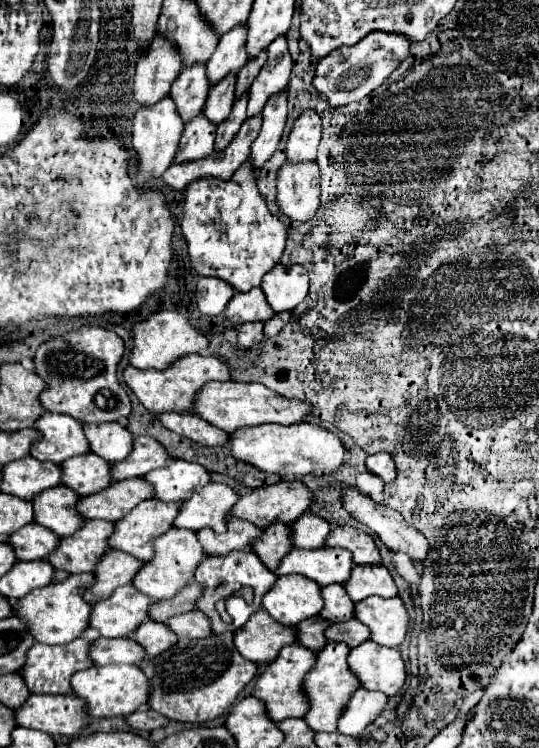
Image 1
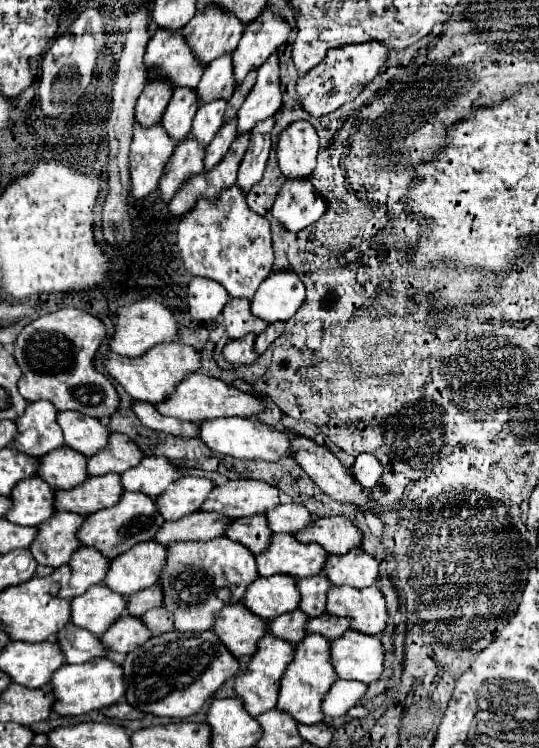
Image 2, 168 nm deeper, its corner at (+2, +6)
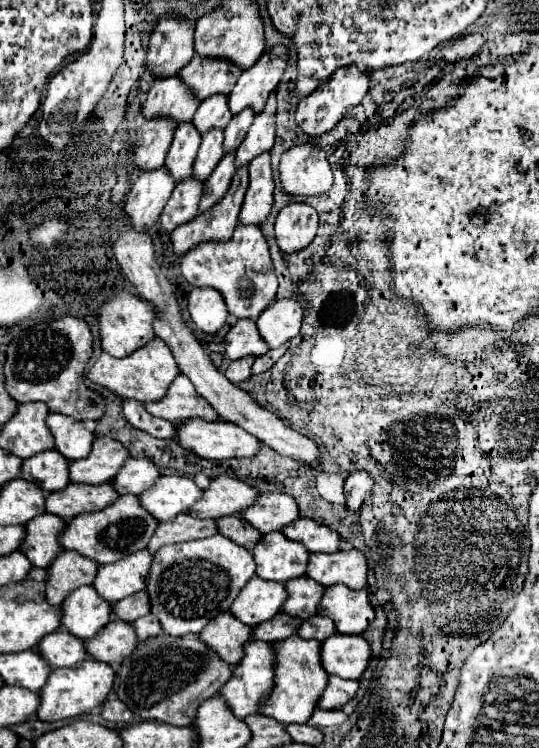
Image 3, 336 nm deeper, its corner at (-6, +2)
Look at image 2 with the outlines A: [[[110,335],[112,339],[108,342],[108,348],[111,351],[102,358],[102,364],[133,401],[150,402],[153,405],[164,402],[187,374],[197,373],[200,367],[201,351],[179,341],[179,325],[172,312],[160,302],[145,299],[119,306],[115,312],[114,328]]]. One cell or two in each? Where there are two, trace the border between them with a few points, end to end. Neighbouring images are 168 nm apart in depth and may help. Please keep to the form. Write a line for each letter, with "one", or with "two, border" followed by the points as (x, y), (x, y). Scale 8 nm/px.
A: two, border (178, 341), (161, 341), (134, 358), (111, 351)

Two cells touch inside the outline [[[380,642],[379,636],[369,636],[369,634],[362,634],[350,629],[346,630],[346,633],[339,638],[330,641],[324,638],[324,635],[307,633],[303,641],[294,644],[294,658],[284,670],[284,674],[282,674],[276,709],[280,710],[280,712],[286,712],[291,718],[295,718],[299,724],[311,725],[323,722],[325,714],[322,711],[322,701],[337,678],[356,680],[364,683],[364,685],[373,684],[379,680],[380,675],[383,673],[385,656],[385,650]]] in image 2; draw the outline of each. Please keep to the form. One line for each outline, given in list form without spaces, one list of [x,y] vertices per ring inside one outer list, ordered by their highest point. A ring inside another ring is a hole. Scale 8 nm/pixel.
[[[350,629],[339,638],[330,640],[332,666],[336,675],[364,685],[375,683],[383,673],[385,650],[380,642],[379,636]]]
[[[307,633],[303,641],[294,644],[294,658],[282,674],[276,709],[286,712],[299,724],[311,725],[323,722],[325,714],[322,711],[322,701],[337,678],[339,676],[332,666],[331,646],[328,639],[318,633]]]

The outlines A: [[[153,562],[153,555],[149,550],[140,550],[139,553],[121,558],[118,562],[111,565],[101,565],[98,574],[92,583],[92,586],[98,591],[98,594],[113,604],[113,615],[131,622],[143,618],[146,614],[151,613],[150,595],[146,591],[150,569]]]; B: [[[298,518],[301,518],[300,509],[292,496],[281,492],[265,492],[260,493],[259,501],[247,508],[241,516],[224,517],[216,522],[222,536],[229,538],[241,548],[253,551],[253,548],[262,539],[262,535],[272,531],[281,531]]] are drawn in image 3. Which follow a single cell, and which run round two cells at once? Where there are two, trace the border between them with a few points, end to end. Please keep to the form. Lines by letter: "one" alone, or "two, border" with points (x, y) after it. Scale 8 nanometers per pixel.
A: two, border (145, 590), (136, 591), (122, 597), (113, 604)
B: two, border (240, 516), (252, 525), (263, 534)

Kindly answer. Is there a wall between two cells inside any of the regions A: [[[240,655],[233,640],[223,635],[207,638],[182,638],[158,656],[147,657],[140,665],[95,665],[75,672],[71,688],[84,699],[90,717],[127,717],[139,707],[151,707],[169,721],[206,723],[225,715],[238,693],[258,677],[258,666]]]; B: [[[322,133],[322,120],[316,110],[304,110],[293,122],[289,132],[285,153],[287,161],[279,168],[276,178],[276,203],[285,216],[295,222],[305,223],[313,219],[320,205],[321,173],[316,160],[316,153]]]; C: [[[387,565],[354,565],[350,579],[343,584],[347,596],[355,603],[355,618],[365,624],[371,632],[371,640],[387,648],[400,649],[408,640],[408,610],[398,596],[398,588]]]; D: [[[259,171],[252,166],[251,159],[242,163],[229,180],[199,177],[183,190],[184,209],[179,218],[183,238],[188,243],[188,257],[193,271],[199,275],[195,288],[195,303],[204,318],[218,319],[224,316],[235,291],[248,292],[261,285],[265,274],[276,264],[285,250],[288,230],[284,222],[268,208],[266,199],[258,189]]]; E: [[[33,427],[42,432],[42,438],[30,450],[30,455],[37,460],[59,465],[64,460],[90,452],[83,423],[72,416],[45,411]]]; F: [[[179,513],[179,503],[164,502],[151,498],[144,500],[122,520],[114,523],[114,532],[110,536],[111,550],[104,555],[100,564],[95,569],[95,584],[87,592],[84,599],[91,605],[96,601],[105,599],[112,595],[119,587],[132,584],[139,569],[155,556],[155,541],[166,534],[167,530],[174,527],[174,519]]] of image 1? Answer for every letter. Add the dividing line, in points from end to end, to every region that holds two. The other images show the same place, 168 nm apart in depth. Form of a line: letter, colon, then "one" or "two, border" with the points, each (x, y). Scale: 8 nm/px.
A: two, border (139, 665), (138, 667), (152, 687), (147, 700), (148, 705)
B: two, border (287, 161), (301, 161), (314, 161)
C: two, border (397, 596), (382, 597), (379, 595), (369, 595), (355, 603)
D: two, border (199, 277), (210, 275), (224, 279), (235, 290)
E: one
F: two, border (111, 549), (127, 551), (144, 562)

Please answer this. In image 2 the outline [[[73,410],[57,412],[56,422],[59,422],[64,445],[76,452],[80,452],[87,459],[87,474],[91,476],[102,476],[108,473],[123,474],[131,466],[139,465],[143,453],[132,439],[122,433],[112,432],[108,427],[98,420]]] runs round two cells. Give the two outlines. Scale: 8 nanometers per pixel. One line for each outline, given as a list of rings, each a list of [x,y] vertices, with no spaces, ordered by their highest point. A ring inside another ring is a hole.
[[[73,410],[57,412],[56,422],[62,430],[64,445],[86,459],[103,450],[108,444],[110,430],[98,419]]]
[[[112,432],[107,446],[87,459],[87,474],[89,477],[108,473],[121,475],[131,466],[139,465],[142,457],[143,453],[132,439],[125,434]]]

